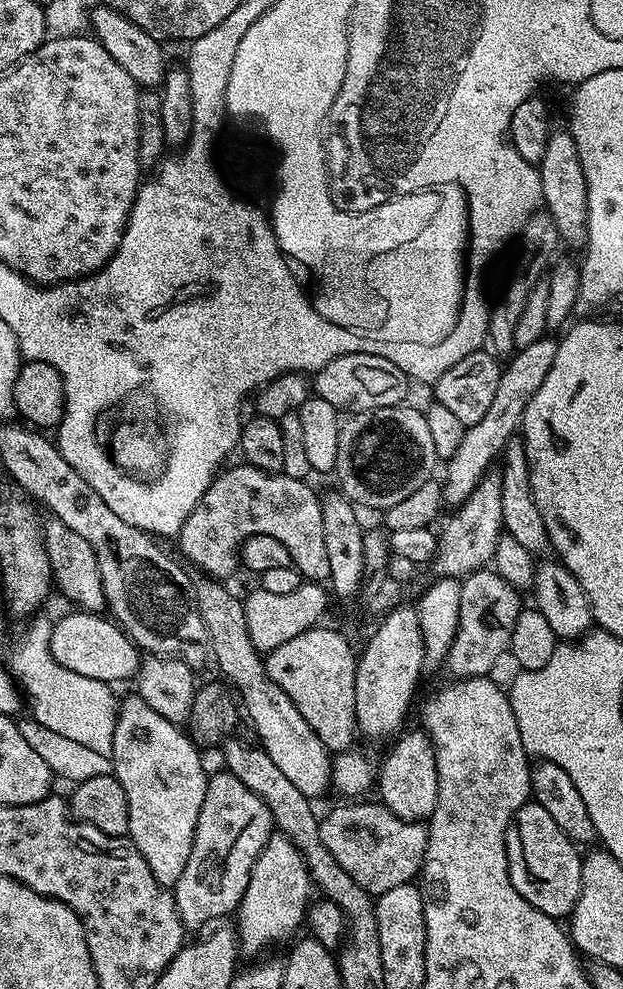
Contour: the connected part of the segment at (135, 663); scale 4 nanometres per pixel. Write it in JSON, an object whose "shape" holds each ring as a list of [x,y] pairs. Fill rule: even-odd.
{"shape":[[[72,610],[69,616],[53,623],[50,654],[59,664],[66,666],[66,670],[74,670],[74,674],[83,674],[85,678],[94,678],[109,686],[115,685],[115,680],[131,681],[142,659],[141,649],[115,620],[100,612],[83,610]]]}

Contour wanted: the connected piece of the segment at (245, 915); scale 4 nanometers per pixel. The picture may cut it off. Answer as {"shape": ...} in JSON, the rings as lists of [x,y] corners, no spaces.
{"shape":[[[279,834],[272,835],[266,846],[262,846],[262,854],[258,854],[250,870],[246,894],[234,913],[234,931],[239,955],[252,956],[248,958],[263,957],[267,948],[272,948],[279,940],[286,939],[299,924],[301,927],[305,923],[308,905],[313,896],[314,885],[308,867],[294,842]]]}

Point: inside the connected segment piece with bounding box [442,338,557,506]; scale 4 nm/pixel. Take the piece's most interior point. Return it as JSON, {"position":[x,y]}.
{"position":[483,442]}

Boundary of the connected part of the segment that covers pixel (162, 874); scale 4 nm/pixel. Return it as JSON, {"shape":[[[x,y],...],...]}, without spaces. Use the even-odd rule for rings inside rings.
{"shape":[[[135,694],[119,701],[116,709],[116,725],[114,726],[114,742],[112,743],[112,773],[126,794],[128,807],[128,839],[146,858],[146,866],[150,866],[150,874],[161,886],[169,890],[175,889],[178,878],[182,878],[182,870],[186,870],[186,862],[190,862],[190,850],[194,846],[194,834],[198,822],[198,810],[202,810],[202,802],[206,798],[206,786],[209,773],[204,772],[204,764],[200,761],[201,749],[181,728],[162,718],[156,710],[146,706],[142,698]]]}

